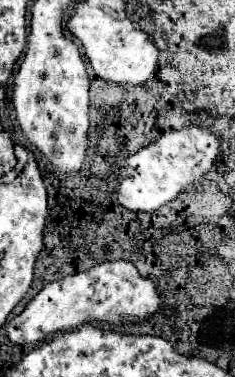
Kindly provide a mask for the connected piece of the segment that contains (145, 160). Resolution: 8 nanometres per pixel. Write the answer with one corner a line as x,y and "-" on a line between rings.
185,126
181,130
165,132
161,138
139,148
125,160
121,172
117,174
117,188
113,196
127,210
155,212
159,206
173,202
187,184
205,176
217,156
219,140
211,130
201,126

